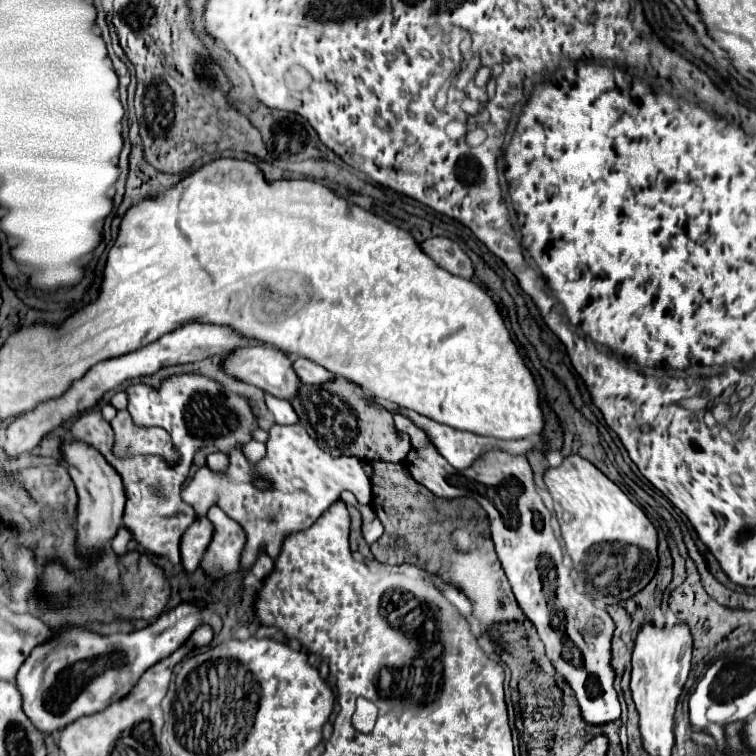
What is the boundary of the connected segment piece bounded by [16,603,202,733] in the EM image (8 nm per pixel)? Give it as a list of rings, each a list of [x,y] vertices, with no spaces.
[[[182,603],[132,633],[98,635],[86,629],[68,629],[56,635],[56,641],[36,647],[20,667],[16,687],[24,697],[24,713],[42,733],[56,733],[82,715],[104,711],[112,701],[128,695],[146,669],[170,657],[200,621],[200,607]]]

